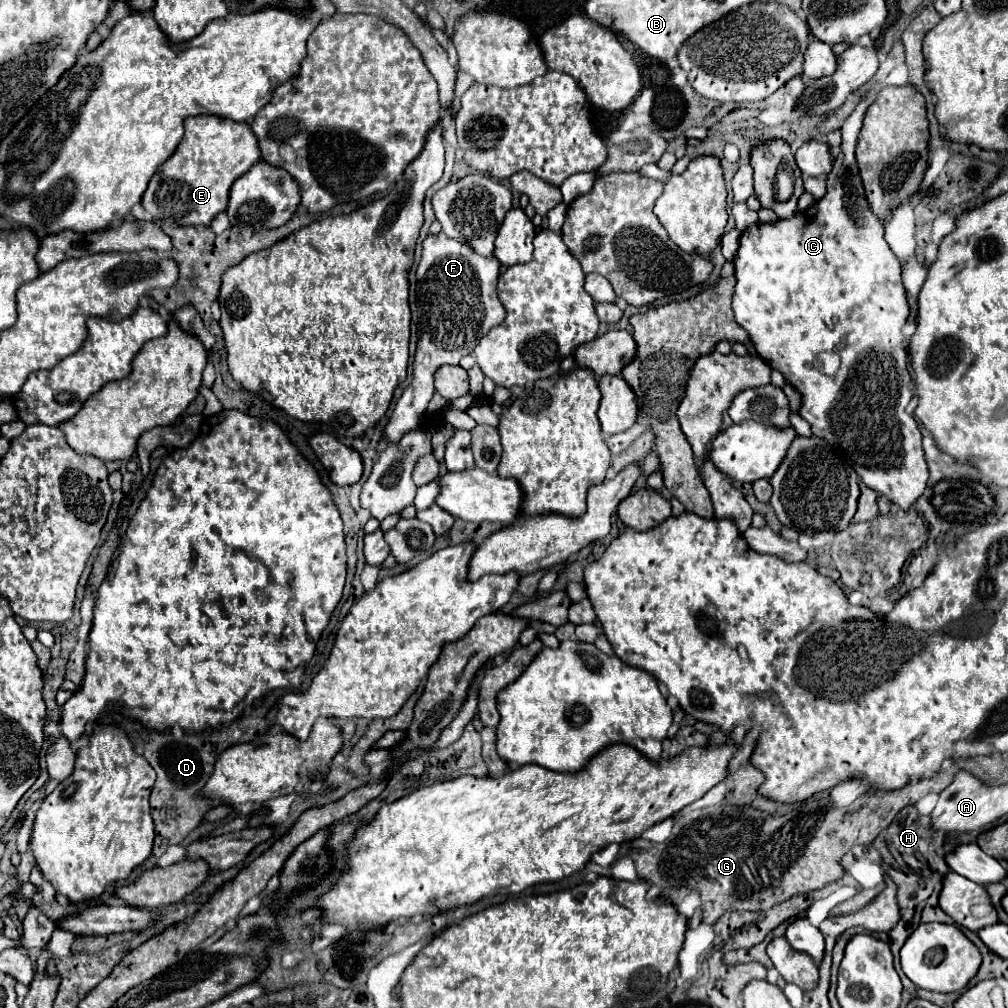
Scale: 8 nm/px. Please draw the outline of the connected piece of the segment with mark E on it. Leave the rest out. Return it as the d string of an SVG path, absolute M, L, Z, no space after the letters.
M196 115L188 117L184 121L186 133L180 141L178 149L172 157L168 157L156 171L156 175L150 179L144 195L142 205L152 219L172 221L178 225L210 225L210 221L220 213L226 211L228 199L230 199L230 187L232 183L244 175L256 161L260 161L260 145L256 143L256 137L252 135L252 127L248 123L236 123L232 119L216 117L216 115Z

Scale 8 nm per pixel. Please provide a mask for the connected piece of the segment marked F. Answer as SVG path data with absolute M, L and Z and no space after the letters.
M444 233L428 235L424 239L422 261L416 269L416 297L420 319L414 357L414 379L398 399L384 429L384 439L388 443L398 443L402 435L420 425L434 393L434 373L438 371L438 367L458 365L464 355L474 351L484 333L504 321L506 311L496 293L496 283L500 277L498 263L500 261L496 257L482 257L466 243L458 243Z

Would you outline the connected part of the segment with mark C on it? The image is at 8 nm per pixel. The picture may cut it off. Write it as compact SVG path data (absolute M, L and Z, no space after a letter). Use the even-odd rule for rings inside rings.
M862 95L860 103L856 105L856 109L850 113L850 117L844 121L842 125L842 151L834 161L834 169L828 175L828 193L814 203L810 209L796 213L790 219L780 219L776 223L756 223L750 225L742 237L740 237L740 249L738 255L734 259L734 267L736 267L736 291L732 297L732 311L734 311L734 319L740 327L744 327L744 331L748 333L750 341L756 347L756 353L772 367L778 369L786 381L802 395L802 407L800 407L800 415L810 423L810 431L816 437L824 437L826 441L838 443L842 453L846 453L846 457L850 459L854 471L860 475L860 479L874 491L878 491L880 495L886 495L894 505L908 509L926 489L926 481L928 481L928 467L924 461L924 451L922 451L922 433L918 427L918 421L914 419L914 415L910 415L906 411L910 399L912 399L912 387L910 387L910 371L908 371L908 363L906 363L906 337L902 333L902 327L908 321L910 315L910 305L906 299L906 291L902 285L902 277L900 277L900 261L896 259L896 255L892 253L892 249L888 247L888 243L884 241L884 225L882 221L872 213L872 209L868 207L868 199L864 195L864 185L860 179L860 171L858 171L858 163L856 163L856 143L858 143L858 135L860 135L860 127L864 121L864 115L868 111L868 107L874 101L868 95ZM820 351L836 351L840 355L840 369L836 375L824 375L822 371L814 369L814 359Z

